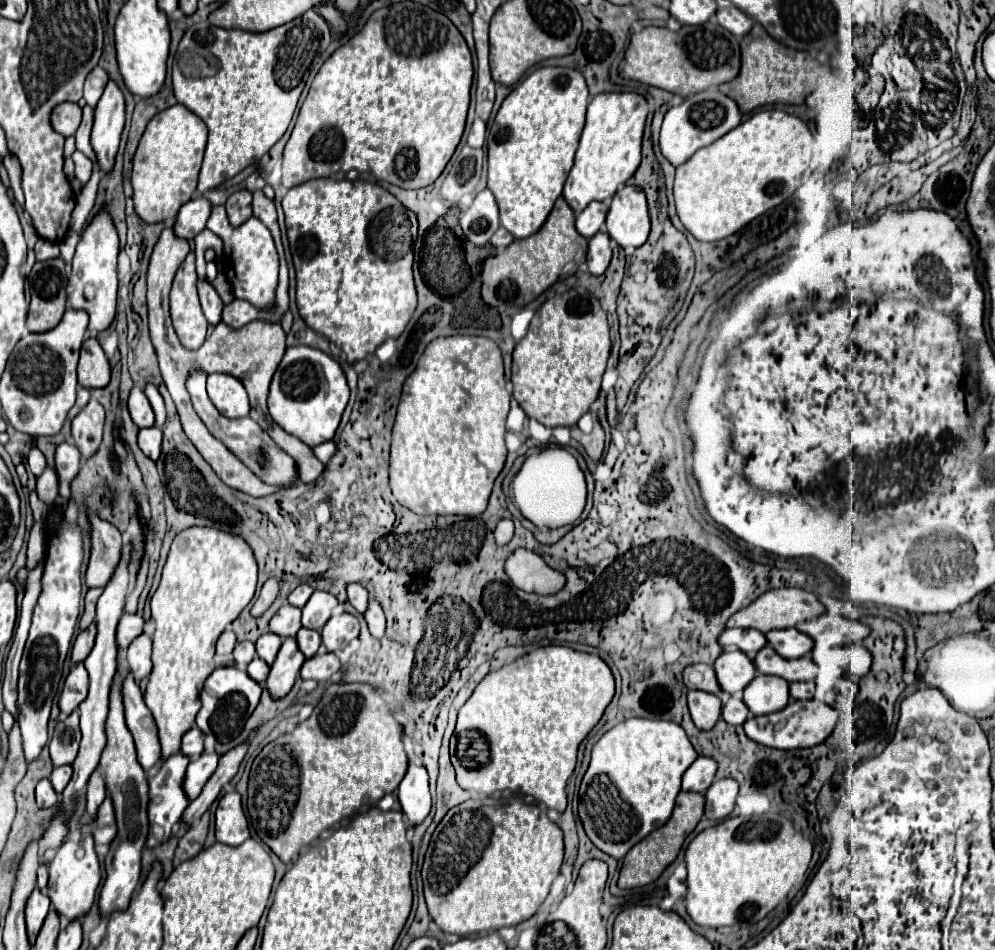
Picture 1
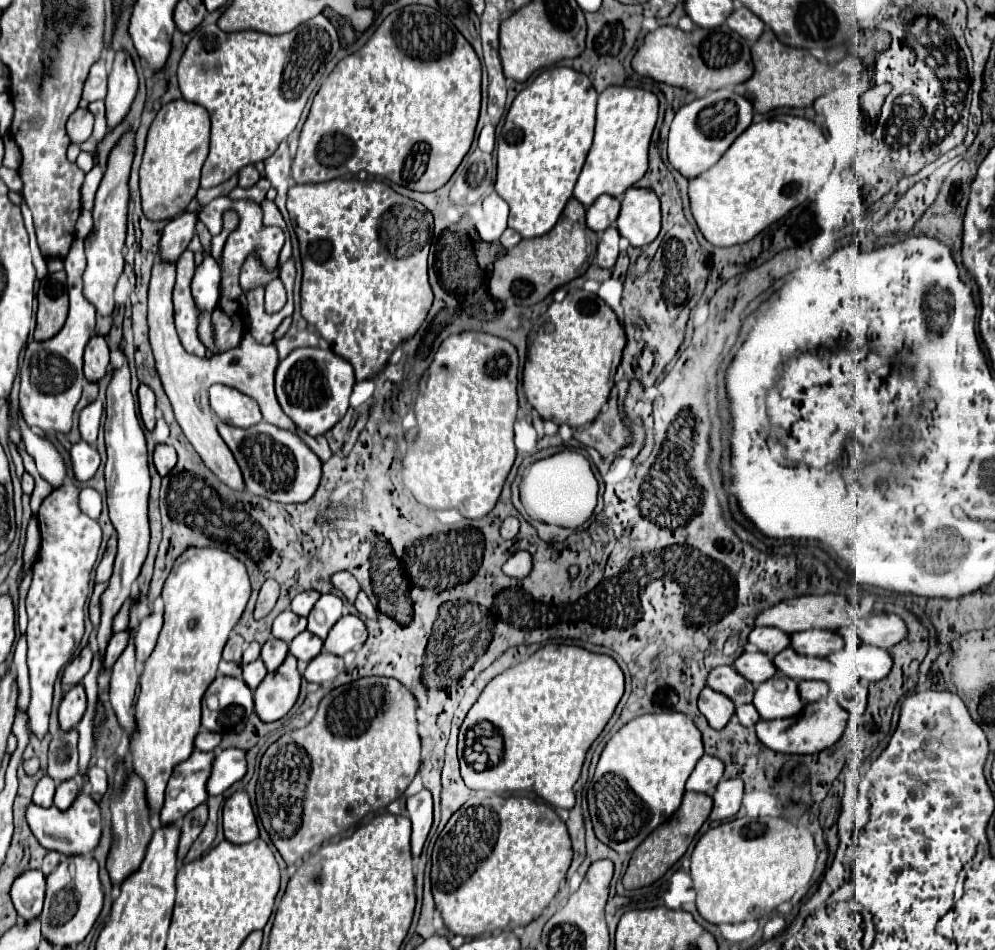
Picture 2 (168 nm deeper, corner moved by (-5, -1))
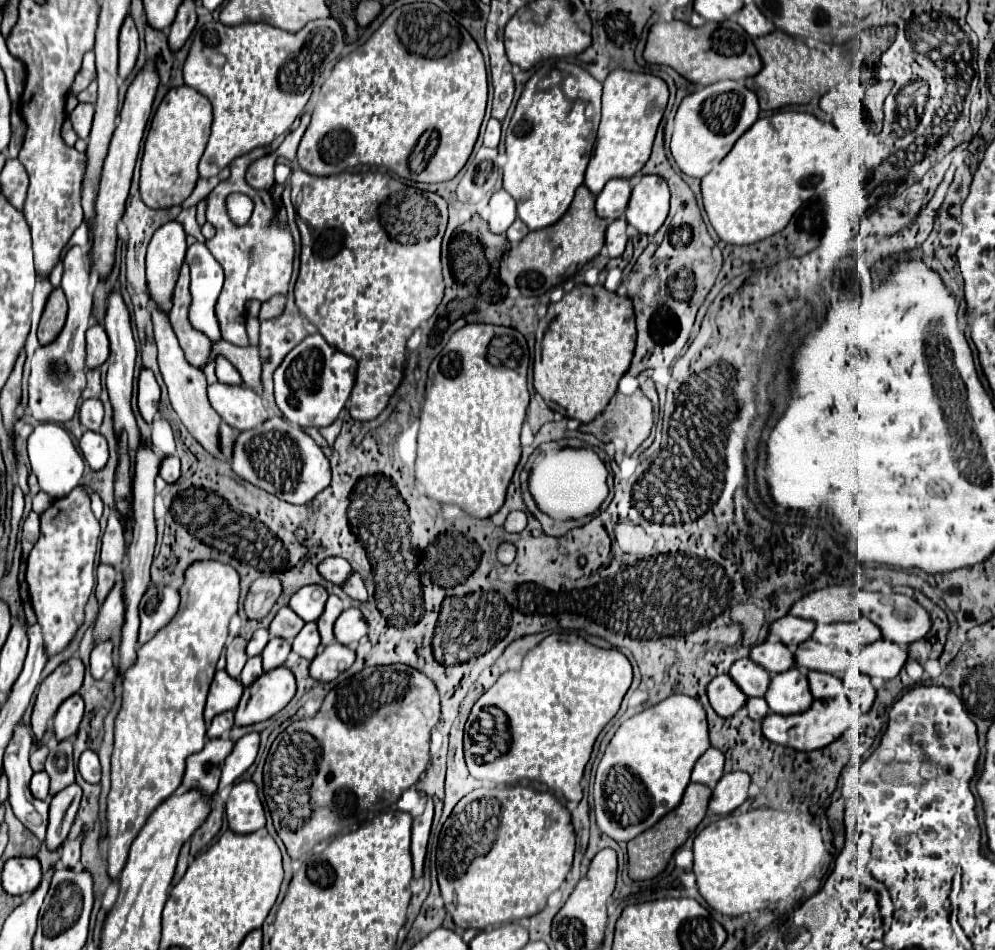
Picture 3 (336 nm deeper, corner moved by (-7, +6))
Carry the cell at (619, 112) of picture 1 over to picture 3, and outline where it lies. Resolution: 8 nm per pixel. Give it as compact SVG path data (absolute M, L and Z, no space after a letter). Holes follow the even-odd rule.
M615 69L603 81L603 115L599 123L595 151L591 155L585 185L597 195L609 179L633 177L647 163L653 147L653 139L667 107L669 89L661 77L651 73L635 73L627 69Z

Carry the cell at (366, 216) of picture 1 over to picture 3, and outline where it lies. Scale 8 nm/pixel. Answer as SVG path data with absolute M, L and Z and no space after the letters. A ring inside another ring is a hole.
M297 167L289 181L301 231L301 267L295 283L295 305L319 329L327 343L357 359L357 381L347 409L353 419L371 421L387 407L391 395L403 381L407 339L435 313L443 299L441 239L447 229L447 201L437 193L409 187L381 171L313 177Z

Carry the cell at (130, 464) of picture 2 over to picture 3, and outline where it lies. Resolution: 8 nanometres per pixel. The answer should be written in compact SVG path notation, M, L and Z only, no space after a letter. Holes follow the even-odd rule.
M111 291L107 297L107 309L105 309L105 331L109 335L111 343L111 355L107 359L109 371L107 371L107 389L109 389L109 399L113 403L115 411L115 433L119 435L121 431L127 431L129 435L129 455L131 455L131 475L133 475L133 465L135 465L135 449L139 445L139 427L135 423L133 411L131 411L131 391L133 391L133 367L135 367L135 341L131 335L131 323L129 323L129 311L127 305L123 303L121 291Z

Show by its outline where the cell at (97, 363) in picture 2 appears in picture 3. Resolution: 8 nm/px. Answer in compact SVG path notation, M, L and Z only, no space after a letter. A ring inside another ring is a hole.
M93 325L87 331L87 367L95 369L109 357L109 339L103 325Z

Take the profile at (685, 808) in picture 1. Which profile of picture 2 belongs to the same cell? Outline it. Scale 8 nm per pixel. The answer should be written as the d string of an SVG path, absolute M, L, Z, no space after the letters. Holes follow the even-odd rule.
M685 792L677 814L673 814L669 822L663 822L657 830L653 830L653 834L649 834L649 838L645 838L645 842L641 842L641 846L637 846L637 850L633 852L627 872L623 876L623 886L627 890L633 890L633 888L643 888L643 886L657 882L687 852L691 840L695 838L695 834L707 820L711 808L713 808L711 796L697 794L697 792Z

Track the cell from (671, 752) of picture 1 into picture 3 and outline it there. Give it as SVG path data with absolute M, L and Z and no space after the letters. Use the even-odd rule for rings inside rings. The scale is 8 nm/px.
M671 695L627 719L613 735L595 779L599 829L615 841L631 841L653 827L683 797L695 761L711 747L703 705L689 695Z

